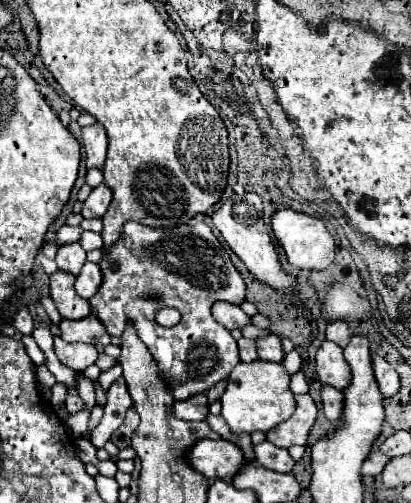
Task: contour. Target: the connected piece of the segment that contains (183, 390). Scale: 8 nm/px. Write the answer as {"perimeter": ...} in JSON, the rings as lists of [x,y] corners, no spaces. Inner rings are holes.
{"perimeter":[[[195,216],[189,224],[177,226],[177,228],[171,228],[171,230],[165,230],[165,228],[149,228],[149,226],[143,226],[143,224],[139,224],[139,222],[127,222],[125,228],[123,228],[121,240],[119,240],[115,246],[111,246],[109,250],[103,250],[103,260],[99,262],[99,266],[101,266],[101,272],[103,272],[103,284],[101,284],[99,292],[89,300],[93,314],[105,324],[105,328],[107,328],[107,332],[111,334],[113,340],[121,340],[121,334],[123,334],[123,330],[125,330],[125,326],[127,326],[125,322],[129,322],[129,320],[133,322],[133,326],[137,328],[139,338],[145,342],[145,346],[149,348],[149,352],[155,356],[155,360],[157,360],[157,364],[159,364],[159,370],[161,370],[161,374],[165,376],[165,380],[167,380],[167,384],[169,384],[169,390],[171,390],[171,394],[175,396],[175,400],[185,400],[185,398],[191,398],[191,396],[195,396],[195,394],[201,394],[201,392],[209,390],[215,382],[227,378],[229,372],[237,366],[237,362],[239,362],[237,342],[235,342],[235,338],[231,336],[231,332],[225,330],[225,326],[221,326],[219,322],[215,322],[215,318],[213,318],[213,314],[211,314],[211,306],[213,306],[215,302],[225,302],[227,298],[237,298],[237,306],[239,306],[239,304],[245,300],[245,282],[243,282],[243,276],[239,274],[239,270],[233,266],[227,250],[225,250],[225,248],[221,246],[221,242],[215,238],[213,230],[205,224],[205,218],[203,218],[203,216]],[[163,306],[173,306],[173,308],[177,308],[177,310],[181,312],[183,318],[181,318],[181,322],[179,322],[177,326],[173,326],[173,328],[163,328],[163,326],[159,326],[159,324],[155,322],[155,312],[157,312],[159,308],[163,308]]]}

